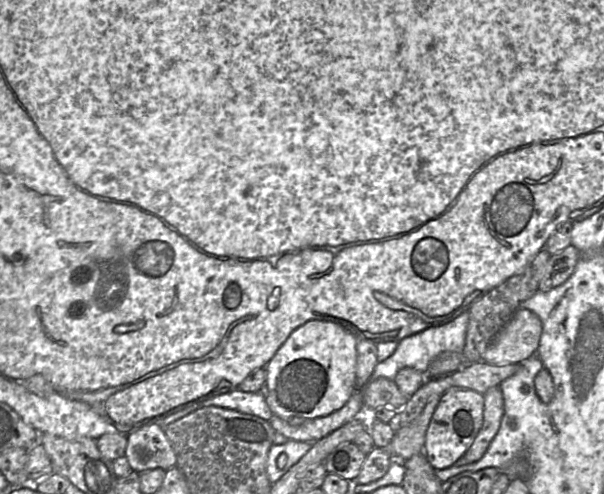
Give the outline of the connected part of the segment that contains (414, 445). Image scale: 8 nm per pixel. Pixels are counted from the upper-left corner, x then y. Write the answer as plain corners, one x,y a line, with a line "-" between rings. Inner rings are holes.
440,397
430,400
417,418
394,433
391,452
402,462
423,453
426,431

